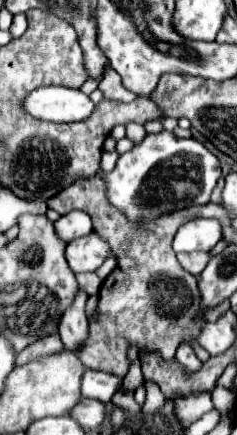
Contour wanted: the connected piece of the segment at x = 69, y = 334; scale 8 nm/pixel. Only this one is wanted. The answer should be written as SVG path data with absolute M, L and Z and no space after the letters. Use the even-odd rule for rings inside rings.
M80 290L74 300L74 306L70 306L70 310L66 310L66 314L62 316L58 332L66 352L80 352L88 338L88 318L84 312L86 298L88 296Z

